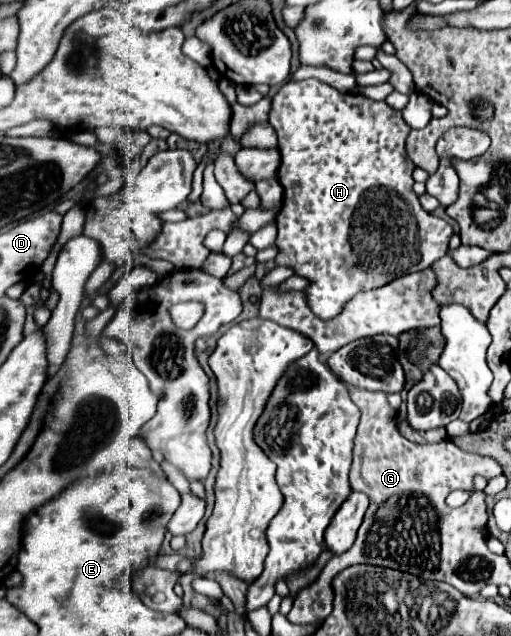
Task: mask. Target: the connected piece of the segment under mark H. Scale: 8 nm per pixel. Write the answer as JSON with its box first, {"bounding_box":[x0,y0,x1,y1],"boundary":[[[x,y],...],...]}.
{"bounding_box":[269,79,454,319],"boundary":[[[304,79],[304,81],[294,81],[294,83],[286,83],[272,99],[272,109],[269,113],[269,123],[275,129],[280,143],[280,151],[282,151],[282,163],[278,167],[278,183],[284,189],[284,201],[282,201],[282,209],[276,217],[276,227],[278,227],[278,239],[276,245],[280,249],[280,253],[276,255],[274,263],[276,265],[284,265],[294,269],[296,275],[304,277],[310,281],[310,285],[304,289],[306,295],[306,303],[308,307],[320,317],[320,319],[332,319],[338,313],[342,313],[344,305],[358,293],[358,291],[370,291],[376,287],[382,287],[402,275],[414,273],[414,271],[422,271],[428,269],[434,261],[438,261],[440,257],[446,255],[448,251],[448,243],[450,237],[454,235],[452,225],[446,225],[444,219],[428,213],[422,209],[422,205],[418,203],[416,193],[412,191],[412,171],[414,171],[414,163],[406,157],[406,137],[410,133],[410,127],[406,125],[406,121],[402,119],[400,111],[390,109],[384,101],[372,101],[366,99],[362,95],[354,95],[354,93],[340,93],[338,89],[318,81],[318,79]]]}

